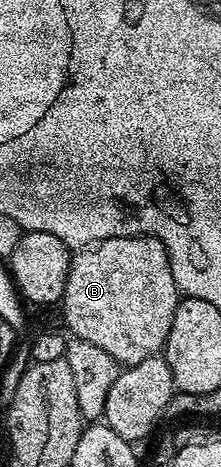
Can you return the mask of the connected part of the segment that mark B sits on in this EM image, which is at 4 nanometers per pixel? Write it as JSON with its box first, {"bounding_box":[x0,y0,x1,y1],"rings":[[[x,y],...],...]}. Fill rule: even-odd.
{"bounding_box":[62,236,181,366],"rings":[[[119,236],[81,248],[73,255],[62,309],[64,320],[75,339],[94,342],[94,346],[98,346],[98,350],[106,350],[117,365],[127,366],[155,356],[163,349],[170,326],[174,326],[174,310],[181,299],[164,243],[153,236]]]}

